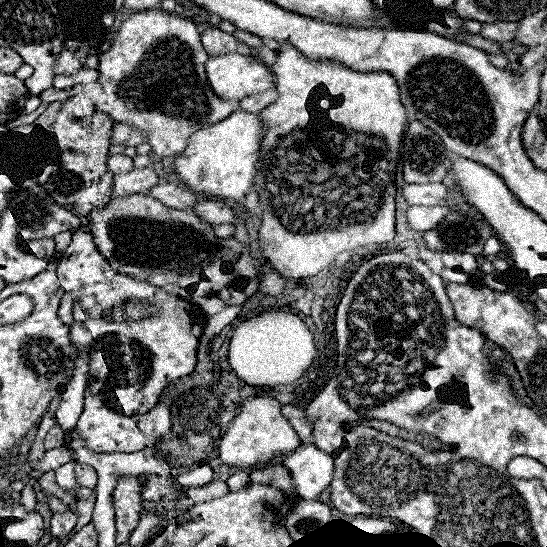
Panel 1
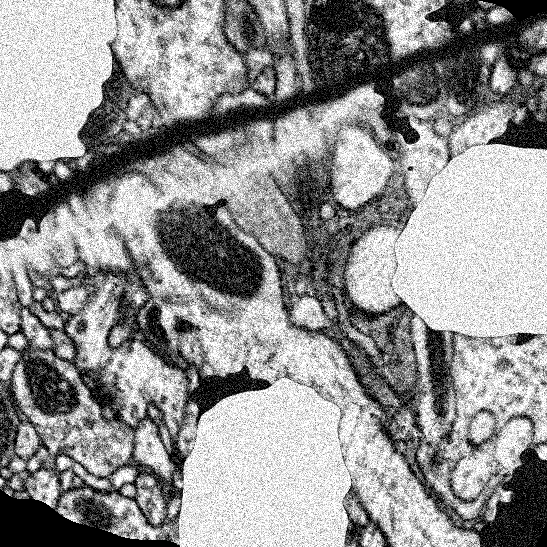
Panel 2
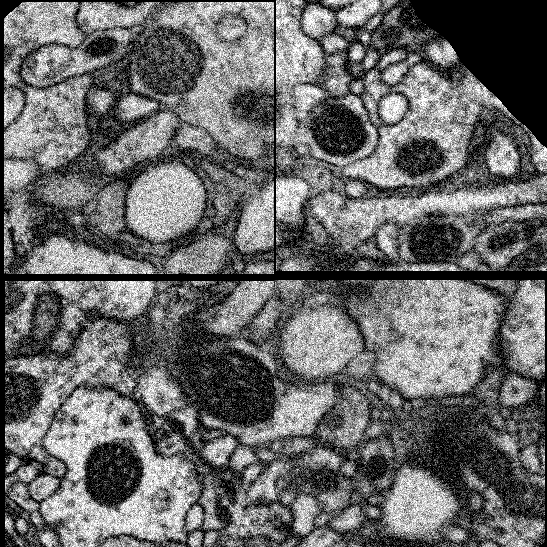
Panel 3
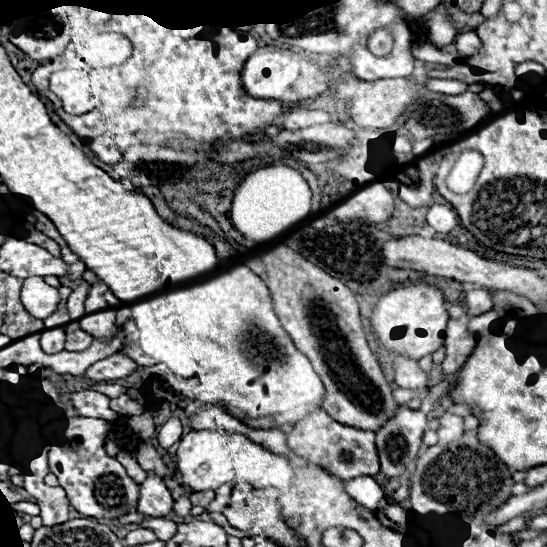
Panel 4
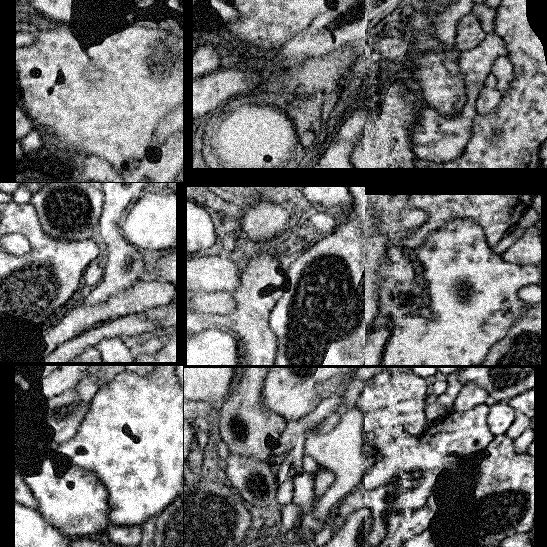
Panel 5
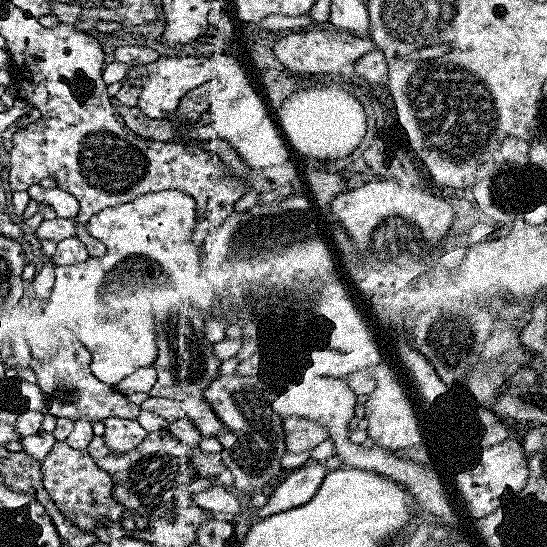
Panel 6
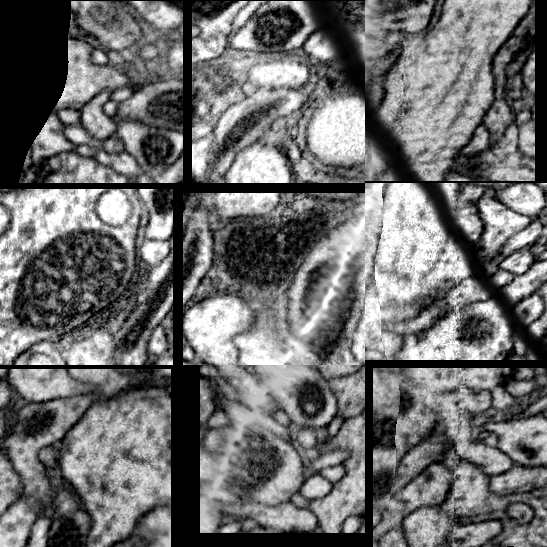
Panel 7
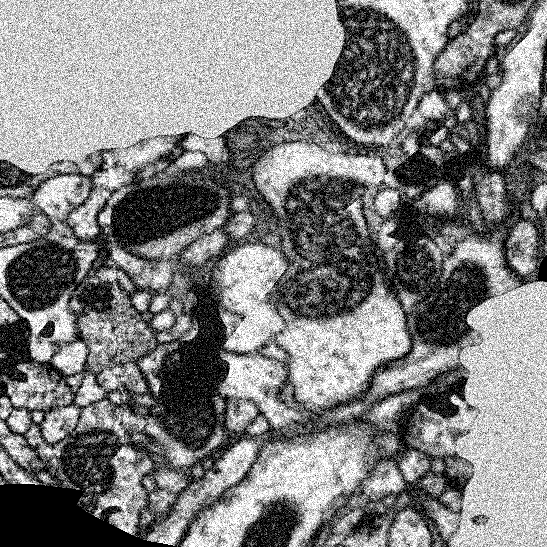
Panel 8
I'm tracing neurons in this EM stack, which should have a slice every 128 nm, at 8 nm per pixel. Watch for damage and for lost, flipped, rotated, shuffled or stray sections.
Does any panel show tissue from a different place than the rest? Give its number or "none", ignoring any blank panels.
none

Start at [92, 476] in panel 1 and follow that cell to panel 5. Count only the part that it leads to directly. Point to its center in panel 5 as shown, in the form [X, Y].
[469, 34]

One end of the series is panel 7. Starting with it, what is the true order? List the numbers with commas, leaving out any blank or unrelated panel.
7, 4, 2, 5, 3, 6, 8, 1

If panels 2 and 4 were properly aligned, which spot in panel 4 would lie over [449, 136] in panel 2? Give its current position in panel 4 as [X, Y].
[402, 135]

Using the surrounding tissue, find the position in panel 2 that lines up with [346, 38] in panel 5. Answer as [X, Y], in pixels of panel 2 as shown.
[426, 399]

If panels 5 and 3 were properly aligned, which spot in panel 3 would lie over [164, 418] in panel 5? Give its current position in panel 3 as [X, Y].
[406, 335]

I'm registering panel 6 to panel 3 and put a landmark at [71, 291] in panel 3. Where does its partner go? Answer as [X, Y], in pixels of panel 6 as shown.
[224, 115]

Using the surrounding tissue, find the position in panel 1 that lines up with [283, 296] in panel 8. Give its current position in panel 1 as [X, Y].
[287, 152]

